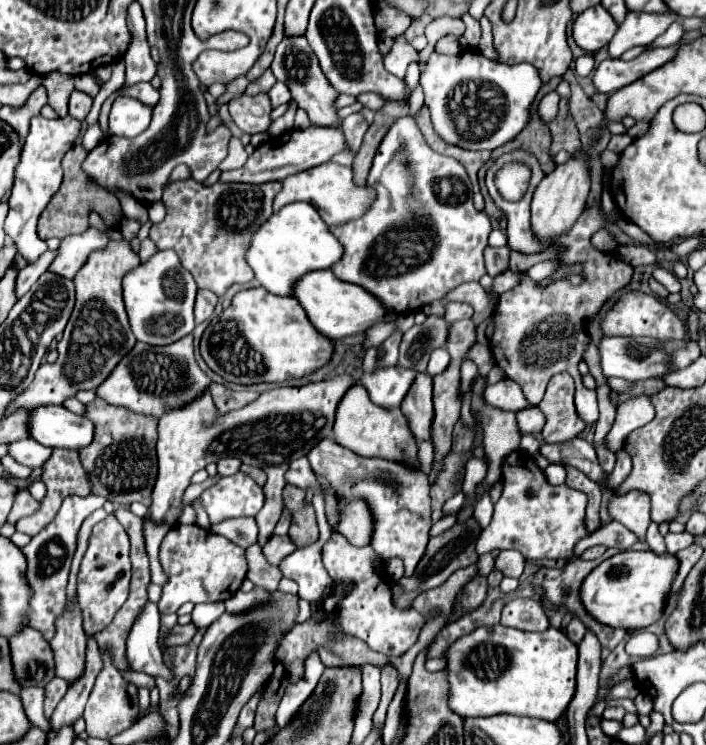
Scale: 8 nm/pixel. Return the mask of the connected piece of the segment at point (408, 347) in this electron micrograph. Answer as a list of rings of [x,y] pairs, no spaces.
[[[428,316],[424,324],[412,326],[400,342],[398,364],[416,372],[426,372],[428,356],[434,348],[444,346],[448,334],[448,322],[444,318]]]

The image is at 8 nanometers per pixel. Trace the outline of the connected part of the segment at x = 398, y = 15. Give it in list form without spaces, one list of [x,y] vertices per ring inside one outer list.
[[[380,2],[378,10],[376,10],[376,26],[378,26],[378,32],[382,36],[394,38],[394,36],[406,32],[406,28],[410,26],[410,16],[406,16],[404,12]]]

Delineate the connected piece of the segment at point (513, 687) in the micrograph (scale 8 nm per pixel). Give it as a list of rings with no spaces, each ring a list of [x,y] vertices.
[[[482,626],[454,642],[446,658],[450,706],[464,718],[516,714],[556,722],[576,692],[578,648],[566,632],[552,626],[544,632]]]

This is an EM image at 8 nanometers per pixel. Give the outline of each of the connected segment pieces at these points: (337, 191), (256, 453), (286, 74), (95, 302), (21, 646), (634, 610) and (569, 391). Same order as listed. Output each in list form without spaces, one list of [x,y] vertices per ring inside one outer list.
[[[326,162],[326,164],[320,164],[306,172],[288,176],[282,184],[284,184],[282,192],[274,198],[274,210],[280,210],[282,206],[298,202],[298,200],[306,200],[318,208],[320,216],[324,218],[324,222],[328,226],[340,226],[350,220],[360,218],[362,214],[366,214],[372,208],[372,200],[376,200],[376,190],[372,190],[366,184],[360,186],[354,182],[352,166],[342,166],[342,164],[334,164],[334,162]]]
[[[342,374],[322,382],[306,384],[302,388],[276,388],[260,394],[260,398],[252,404],[228,414],[219,414],[211,395],[204,394],[182,410],[164,414],[158,424],[158,478],[152,490],[150,518],[158,524],[164,522],[168,526],[176,526],[184,508],[182,496],[190,486],[192,476],[208,462],[236,456],[244,464],[258,466],[268,474],[268,484],[264,484],[266,504],[256,516],[260,530],[258,544],[264,546],[272,536],[284,508],[282,490],[286,486],[284,472],[288,470],[288,464],[296,458],[306,456],[322,438],[328,438],[332,434],[336,406],[352,384],[354,378]]]
[[[306,36],[284,38],[276,48],[276,56],[274,56],[270,68],[276,76],[276,80],[288,84],[288,88],[292,92],[292,98],[298,102],[300,108],[304,108],[308,112],[312,124],[316,124],[316,126],[338,126],[336,110],[332,106],[338,92],[328,84],[326,76],[322,74],[322,70],[318,66],[318,58],[312,52],[312,48],[308,46]]]
[[[110,242],[104,250],[92,252],[88,262],[74,276],[76,284],[76,306],[64,328],[64,336],[58,342],[56,362],[44,362],[36,372],[34,382],[24,390],[8,408],[12,414],[16,408],[36,408],[40,404],[62,404],[68,398],[76,398],[78,390],[96,390],[114,366],[134,348],[136,338],[130,330],[128,316],[122,302],[122,278],[128,270],[140,264],[136,252],[132,252],[130,242]]]
[[[22,630],[10,638],[12,664],[22,686],[46,686],[54,678],[54,654],[50,642],[38,630]]]
[[[620,552],[604,560],[598,568],[594,568],[588,574],[588,578],[582,584],[582,602],[586,610],[602,624],[624,630],[642,630],[662,618],[666,600],[672,592],[672,582],[678,574],[678,566],[680,560],[668,552]]]
[[[564,372],[556,374],[548,382],[546,394],[538,404],[538,408],[546,416],[546,426],[542,430],[546,444],[560,444],[576,438],[576,434],[582,434],[586,424],[576,414],[574,393],[574,380]]]

